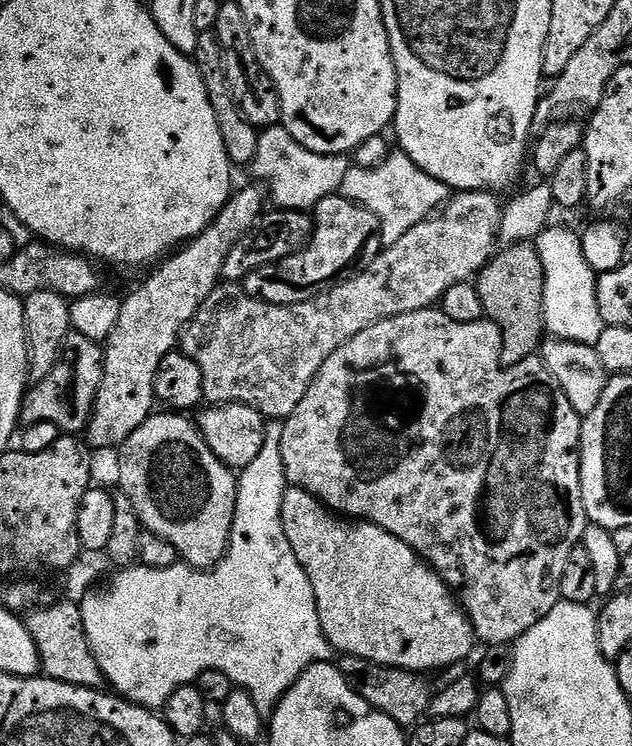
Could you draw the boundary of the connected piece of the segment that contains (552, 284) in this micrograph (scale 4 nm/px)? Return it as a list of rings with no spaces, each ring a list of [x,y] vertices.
[[[555,225],[546,228],[535,240],[544,272],[543,318],[545,331],[555,339],[582,342],[595,347],[605,326],[597,308],[596,277],[586,262],[582,238]]]

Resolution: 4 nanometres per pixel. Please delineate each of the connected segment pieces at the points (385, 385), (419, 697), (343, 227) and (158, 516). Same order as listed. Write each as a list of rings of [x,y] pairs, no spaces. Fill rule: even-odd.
[[[436,306],[414,310],[410,314],[398,314],[394,318],[386,318],[382,322],[371,324],[366,330],[354,334],[354,338],[350,338],[350,342],[346,342],[346,346],[338,346],[338,350],[334,350],[334,354],[330,354],[330,358],[326,358],[326,362],[322,362],[322,370],[318,370],[318,374],[312,379],[312,385],[306,390],[306,398],[302,398],[302,402],[298,402],[298,410],[294,410],[294,414],[290,414],[287,420],[284,421],[282,446],[280,447],[282,450],[284,477],[287,478],[291,487],[306,490],[341,517],[351,518],[356,522],[373,524],[390,534],[394,534],[394,538],[406,542],[406,546],[410,546],[410,550],[417,552],[420,555],[420,559],[433,572],[437,572],[444,579],[445,584],[452,589],[460,607],[463,608],[469,622],[472,624],[475,639],[479,643],[481,640],[481,645],[484,646],[494,644],[515,645],[520,636],[526,634],[526,630],[530,630],[530,626],[538,626],[538,622],[542,622],[542,618],[546,618],[546,614],[550,614],[550,610],[554,610],[554,606],[561,601],[560,583],[562,582],[562,570],[566,570],[566,558],[570,558],[570,550],[581,547],[584,532],[588,529],[590,523],[582,502],[582,486],[580,485],[581,416],[574,410],[574,406],[570,406],[570,398],[566,398],[566,394],[562,394],[558,382],[554,382],[554,378],[550,374],[550,370],[546,370],[543,360],[533,358],[506,368],[500,362],[501,350],[502,338],[500,337],[498,326],[493,320],[485,318],[478,322],[454,322],[454,318],[446,318],[446,314],[441,312],[439,307]]]
[[[341,655],[339,659],[340,673],[346,678],[346,682],[350,682],[354,694],[358,694],[363,700],[370,702],[370,706],[374,706],[374,710],[386,714],[386,718],[394,718],[394,722],[401,728],[411,729],[429,715],[434,684],[432,688],[431,682],[428,681],[431,679],[427,675],[401,668],[382,668],[374,662],[357,656]]]
[[[327,196],[316,204],[312,238],[307,246],[277,264],[259,268],[242,281],[242,287],[253,300],[265,300],[271,304],[301,304],[354,278],[366,270],[366,266],[370,266],[381,251],[378,218],[361,204],[350,202],[344,196]]]
[[[160,410],[153,414],[146,422],[142,422],[142,426],[138,426],[138,430],[134,430],[134,434],[130,434],[130,438],[126,438],[126,442],[119,449],[120,455],[120,484],[119,491],[126,494],[126,498],[130,498],[130,502],[134,502],[134,510],[138,514],[141,525],[147,531],[158,534],[162,538],[166,538],[166,542],[170,542],[170,546],[174,546],[174,550],[178,550],[180,560],[187,564],[189,568],[197,570],[211,570],[223,560],[228,553],[228,543],[232,537],[232,527],[234,526],[234,518],[236,517],[236,486],[237,477],[234,475],[233,469],[227,468],[217,456],[212,453],[210,446],[206,446],[206,442],[202,438],[199,427],[195,423],[192,424],[187,420],[187,415],[177,414],[172,410]]]

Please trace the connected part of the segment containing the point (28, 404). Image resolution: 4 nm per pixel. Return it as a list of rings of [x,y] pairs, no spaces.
[[[75,330],[68,333],[64,339],[64,347],[60,353],[60,360],[46,374],[46,378],[35,381],[24,393],[24,405],[20,407],[20,424],[27,426],[38,422],[50,422],[60,428],[64,434],[80,434],[87,429],[88,419],[92,416],[92,407],[96,401],[98,390],[102,386],[104,377],[104,350],[97,341],[86,338]]]

